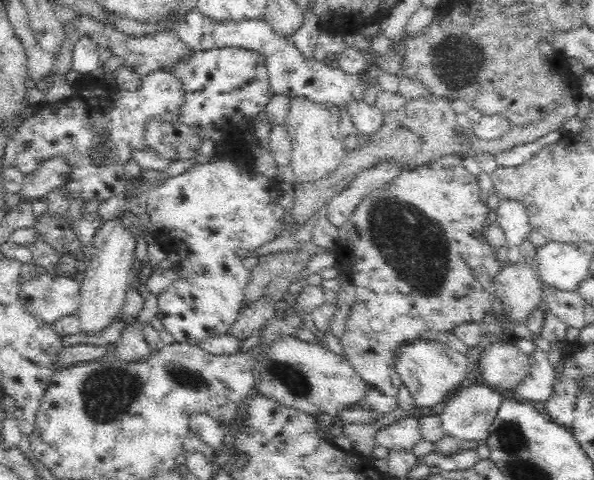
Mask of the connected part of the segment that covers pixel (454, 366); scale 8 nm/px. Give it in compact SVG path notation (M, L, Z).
M418 340L415 344L403 347L403 350L396 358L396 370L400 375L401 382L409 390L414 399L415 406L428 408L436 406L442 401L448 400L460 382L470 374L470 365L467 357L446 344L440 344L437 340Z

